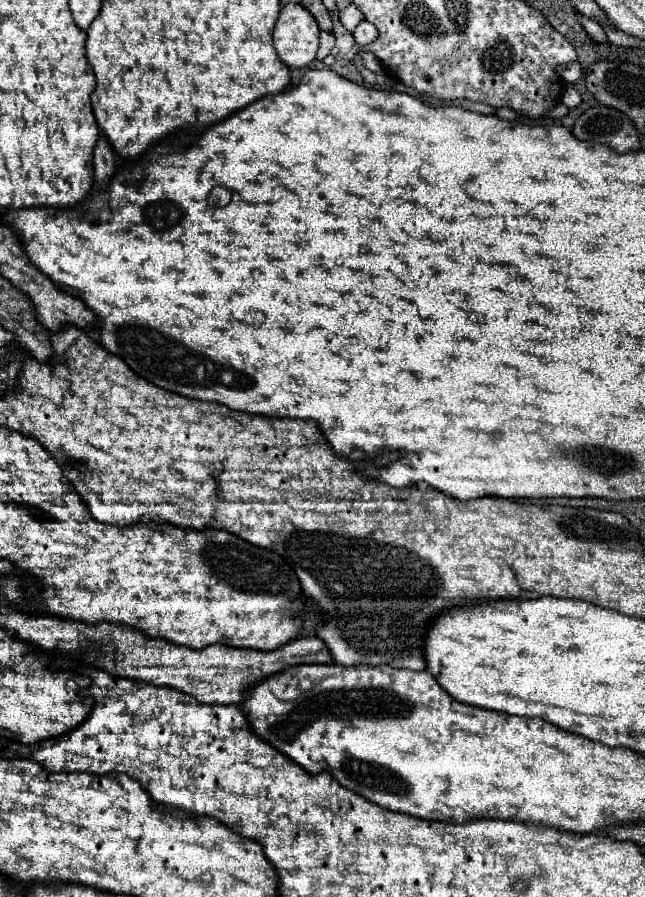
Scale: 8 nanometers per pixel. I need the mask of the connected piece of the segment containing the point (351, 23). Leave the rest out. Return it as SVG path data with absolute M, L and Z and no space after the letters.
M354 4L346 6L342 12L340 12L340 22L344 24L344 28L348 32L354 32L354 28L364 20L362 12L358 12L358 8L354 8Z

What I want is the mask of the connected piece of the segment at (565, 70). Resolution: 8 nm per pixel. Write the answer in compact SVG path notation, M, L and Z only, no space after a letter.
M572 62L568 66L562 66L558 72L562 72L562 80L568 84L576 84L578 80L584 78L584 68L580 62Z

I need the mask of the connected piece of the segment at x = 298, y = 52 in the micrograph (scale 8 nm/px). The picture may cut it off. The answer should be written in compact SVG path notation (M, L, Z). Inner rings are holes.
M286 4L274 28L274 46L288 68L306 68L318 50L318 24L300 4Z

